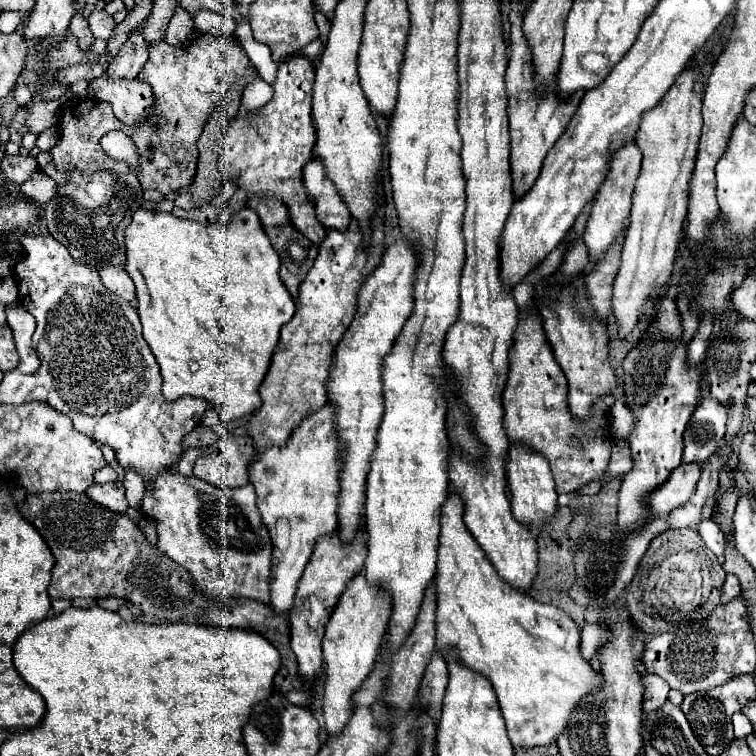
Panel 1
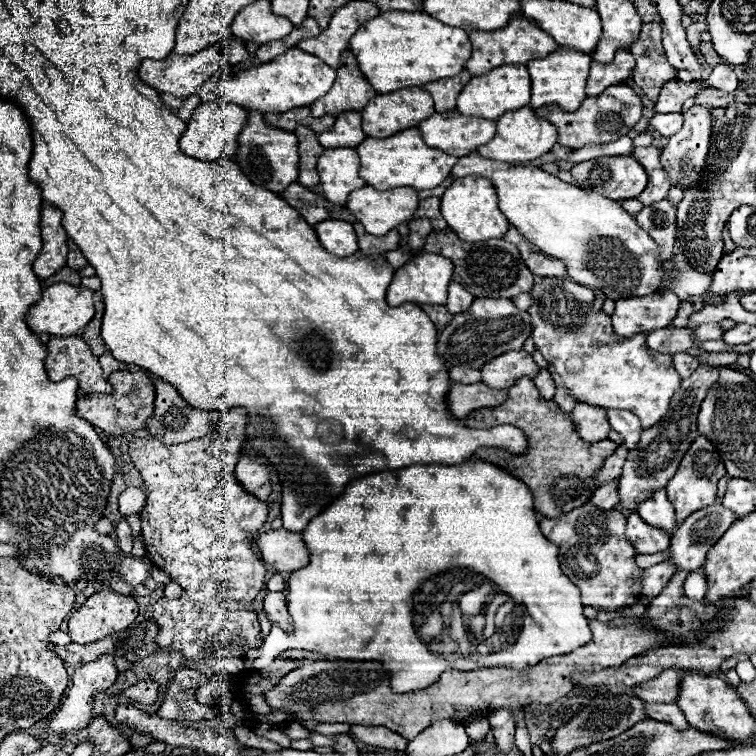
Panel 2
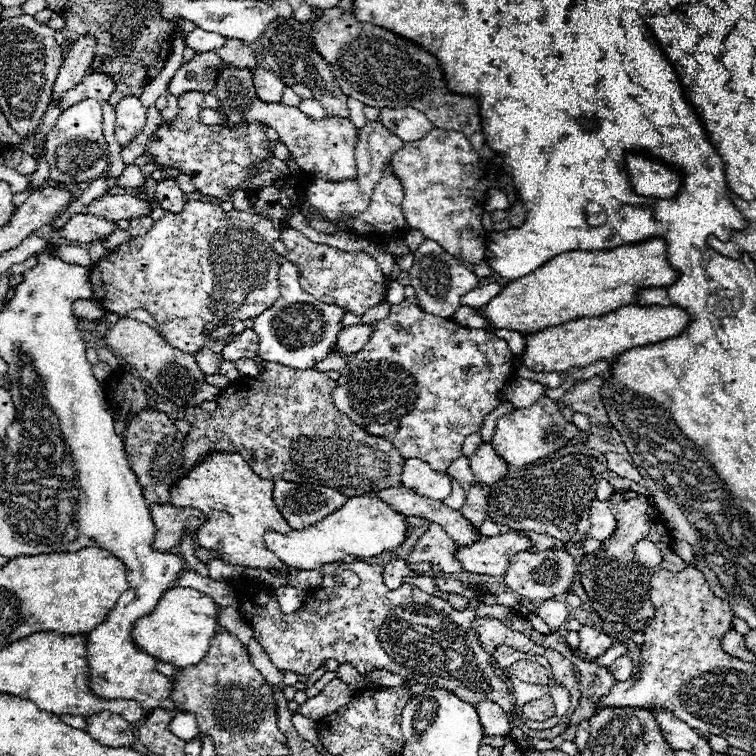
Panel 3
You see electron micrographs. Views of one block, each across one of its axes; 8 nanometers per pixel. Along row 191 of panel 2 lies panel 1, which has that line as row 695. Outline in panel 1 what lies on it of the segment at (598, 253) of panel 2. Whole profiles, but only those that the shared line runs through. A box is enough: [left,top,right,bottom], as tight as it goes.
[436,492,600,748]

